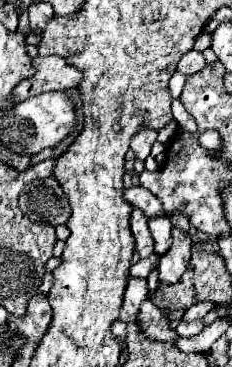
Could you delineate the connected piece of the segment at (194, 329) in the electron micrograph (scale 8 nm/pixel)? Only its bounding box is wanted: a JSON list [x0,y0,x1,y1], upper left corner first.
[177,319,205,337]

